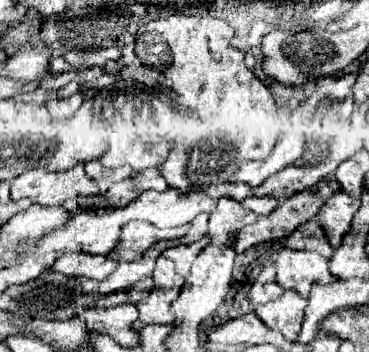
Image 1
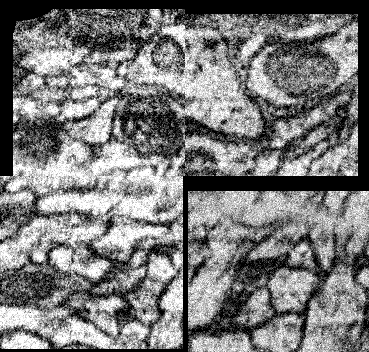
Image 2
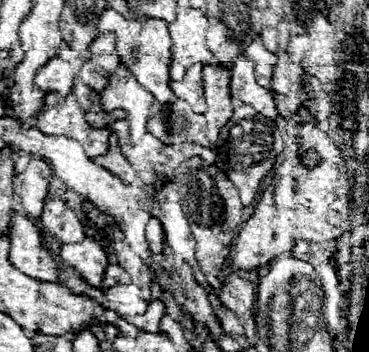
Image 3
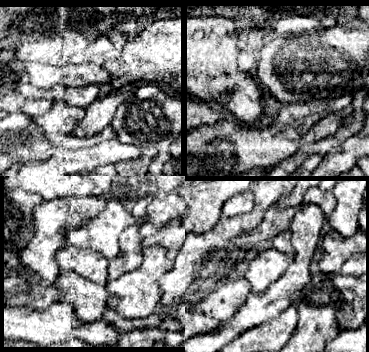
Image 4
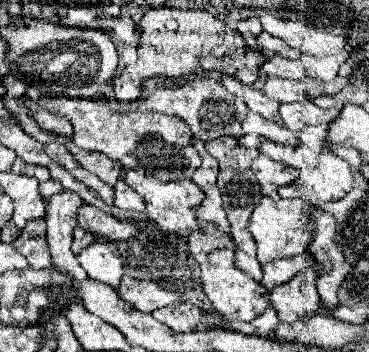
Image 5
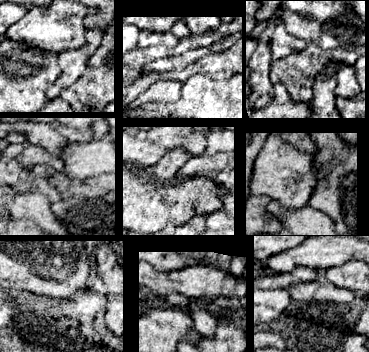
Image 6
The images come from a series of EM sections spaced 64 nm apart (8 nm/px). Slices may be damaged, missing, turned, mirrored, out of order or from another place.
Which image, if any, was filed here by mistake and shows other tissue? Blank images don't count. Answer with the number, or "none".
none

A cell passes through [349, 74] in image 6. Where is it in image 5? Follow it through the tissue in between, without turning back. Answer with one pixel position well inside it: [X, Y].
[81, 239]

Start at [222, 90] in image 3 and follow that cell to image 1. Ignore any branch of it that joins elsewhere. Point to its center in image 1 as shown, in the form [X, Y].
[121, 151]

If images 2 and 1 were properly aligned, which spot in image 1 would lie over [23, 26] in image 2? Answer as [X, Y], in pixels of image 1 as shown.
[4, 27]

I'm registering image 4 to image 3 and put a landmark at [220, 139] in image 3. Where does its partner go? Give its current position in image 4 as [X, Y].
[141, 149]

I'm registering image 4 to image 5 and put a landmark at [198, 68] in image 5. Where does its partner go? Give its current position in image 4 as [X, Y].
[166, 74]

